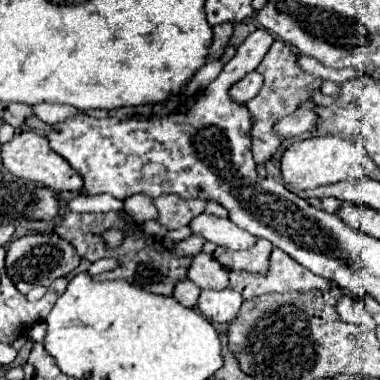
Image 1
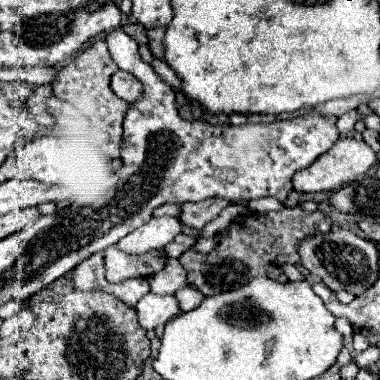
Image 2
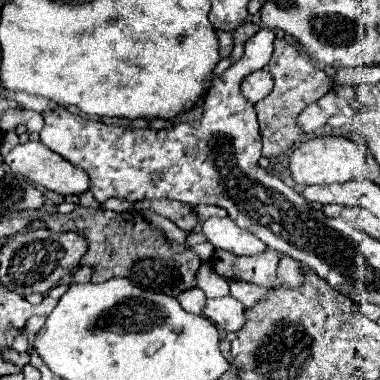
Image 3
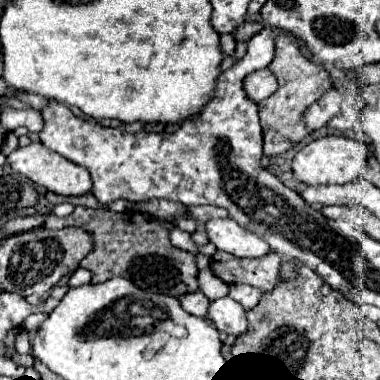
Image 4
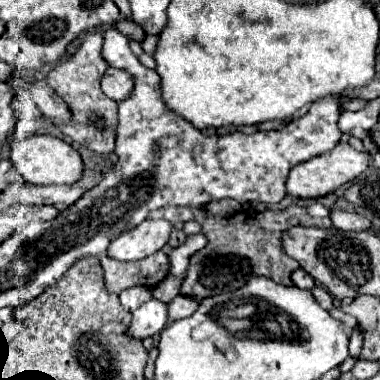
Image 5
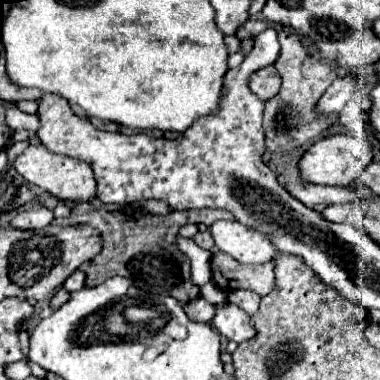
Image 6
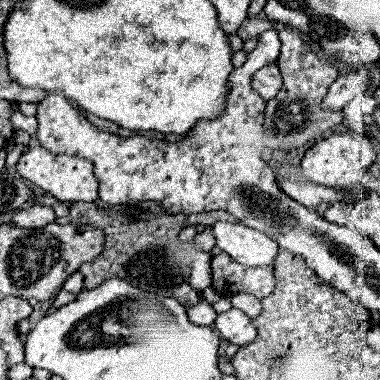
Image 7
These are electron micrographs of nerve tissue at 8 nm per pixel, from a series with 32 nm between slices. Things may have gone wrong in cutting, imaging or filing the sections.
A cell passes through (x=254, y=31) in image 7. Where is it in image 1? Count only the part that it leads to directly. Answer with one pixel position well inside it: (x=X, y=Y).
(x=242, y=30)

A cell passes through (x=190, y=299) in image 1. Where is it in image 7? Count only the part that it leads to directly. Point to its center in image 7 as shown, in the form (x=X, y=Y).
(x=204, y=315)

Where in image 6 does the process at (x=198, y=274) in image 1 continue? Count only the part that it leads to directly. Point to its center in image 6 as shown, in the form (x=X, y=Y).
(x=212, y=293)

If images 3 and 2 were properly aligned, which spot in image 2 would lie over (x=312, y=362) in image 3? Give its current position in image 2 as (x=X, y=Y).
(x=67, y=362)

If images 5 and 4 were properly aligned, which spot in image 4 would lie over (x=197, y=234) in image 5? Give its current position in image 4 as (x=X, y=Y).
(x=182, y=234)

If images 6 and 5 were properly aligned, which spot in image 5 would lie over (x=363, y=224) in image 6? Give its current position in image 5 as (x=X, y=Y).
(x=16, y=224)

